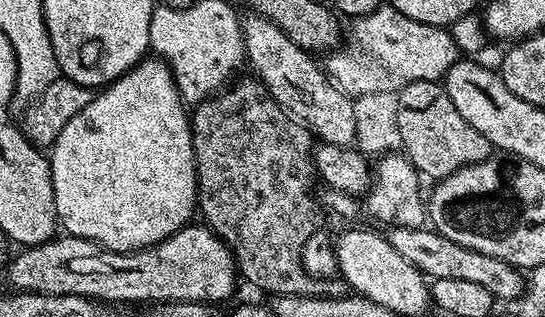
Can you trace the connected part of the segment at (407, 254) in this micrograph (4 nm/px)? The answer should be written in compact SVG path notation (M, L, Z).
M400 226L389 229L388 239L400 258L408 258L412 266L422 271L422 275L431 281L440 278L461 278L467 282L477 282L493 294L495 301L517 301L524 291L524 276L519 269L508 262L496 258L492 254L480 254L480 250L468 250L468 246L460 246L460 242L452 242L452 238L444 238L444 234L434 231L429 226L409 228Z

